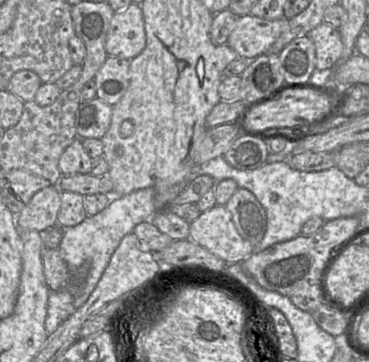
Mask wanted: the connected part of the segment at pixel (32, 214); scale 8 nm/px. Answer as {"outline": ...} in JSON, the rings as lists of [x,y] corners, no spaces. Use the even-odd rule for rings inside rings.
{"outline":[[[51,184],[34,194],[16,216],[16,225],[21,231],[45,232],[57,225],[60,206],[61,191]]]}

